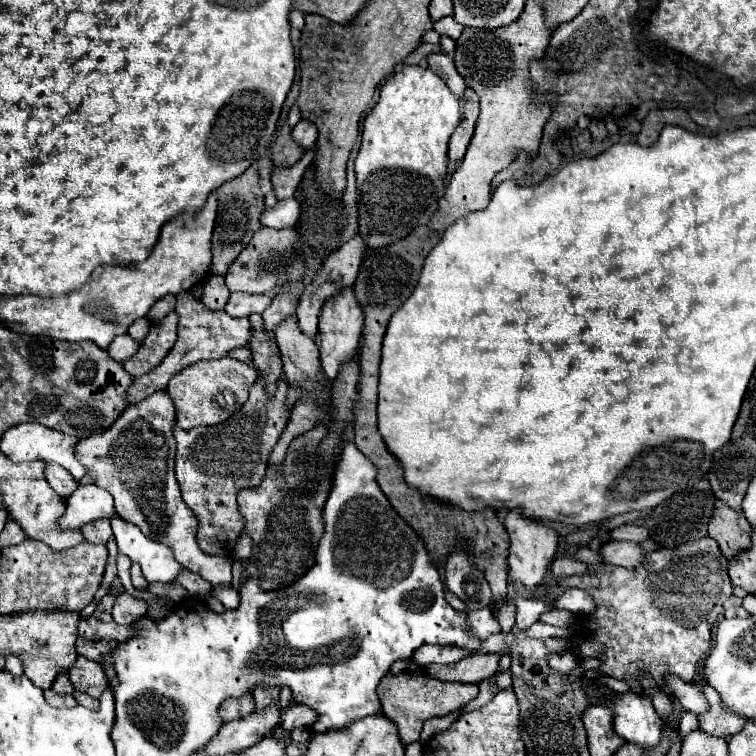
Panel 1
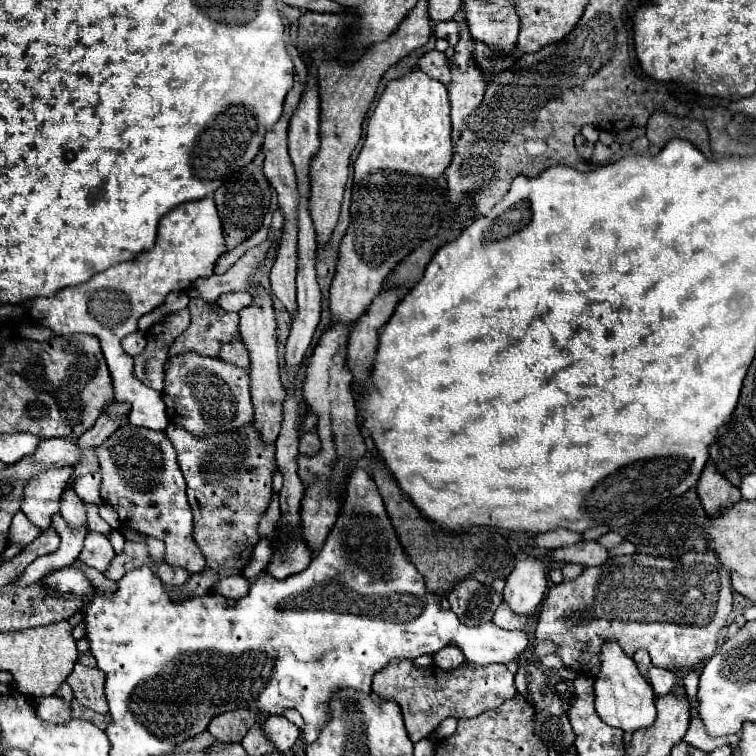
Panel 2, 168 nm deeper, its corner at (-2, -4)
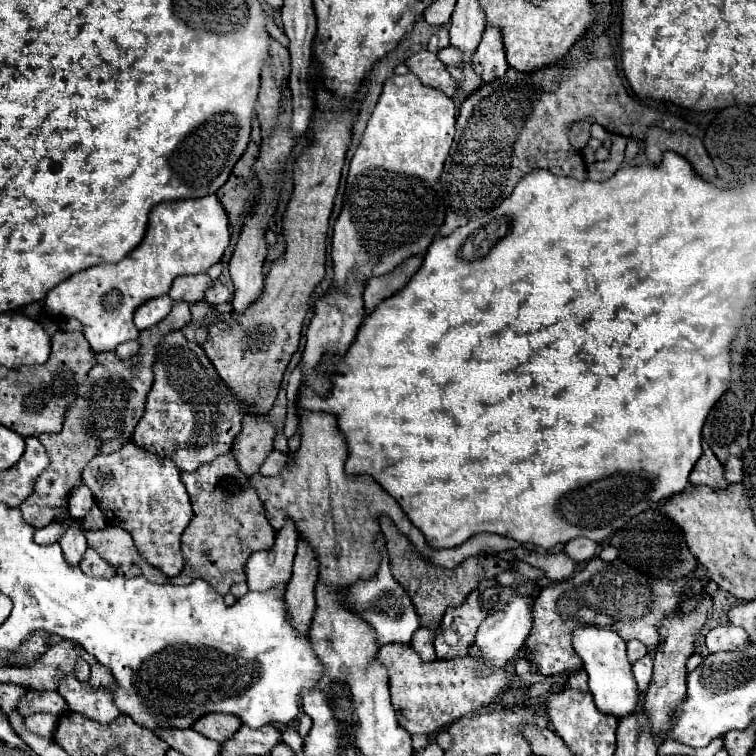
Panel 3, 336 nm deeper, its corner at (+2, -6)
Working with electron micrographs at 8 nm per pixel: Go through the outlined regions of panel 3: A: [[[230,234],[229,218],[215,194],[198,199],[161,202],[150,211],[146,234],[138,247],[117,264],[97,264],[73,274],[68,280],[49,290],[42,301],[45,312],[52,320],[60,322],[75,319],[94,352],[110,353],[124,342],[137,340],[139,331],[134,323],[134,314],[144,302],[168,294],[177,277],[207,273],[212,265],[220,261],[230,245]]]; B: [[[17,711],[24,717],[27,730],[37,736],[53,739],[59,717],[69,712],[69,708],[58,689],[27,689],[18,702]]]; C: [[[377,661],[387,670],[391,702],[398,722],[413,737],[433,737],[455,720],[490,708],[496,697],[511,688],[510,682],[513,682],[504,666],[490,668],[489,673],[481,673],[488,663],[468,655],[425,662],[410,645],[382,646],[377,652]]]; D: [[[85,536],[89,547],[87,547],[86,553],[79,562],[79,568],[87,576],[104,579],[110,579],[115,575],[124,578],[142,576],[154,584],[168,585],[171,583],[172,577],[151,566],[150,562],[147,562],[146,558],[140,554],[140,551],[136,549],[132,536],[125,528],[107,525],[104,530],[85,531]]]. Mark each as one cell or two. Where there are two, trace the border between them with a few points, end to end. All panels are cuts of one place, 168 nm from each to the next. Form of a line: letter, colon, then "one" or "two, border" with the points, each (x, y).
A: one
B: two, border (59, 716), (45, 711), (36, 711), (24, 717)
C: one
D: two, border (89, 547), (93, 547), (113, 567), (116, 574)

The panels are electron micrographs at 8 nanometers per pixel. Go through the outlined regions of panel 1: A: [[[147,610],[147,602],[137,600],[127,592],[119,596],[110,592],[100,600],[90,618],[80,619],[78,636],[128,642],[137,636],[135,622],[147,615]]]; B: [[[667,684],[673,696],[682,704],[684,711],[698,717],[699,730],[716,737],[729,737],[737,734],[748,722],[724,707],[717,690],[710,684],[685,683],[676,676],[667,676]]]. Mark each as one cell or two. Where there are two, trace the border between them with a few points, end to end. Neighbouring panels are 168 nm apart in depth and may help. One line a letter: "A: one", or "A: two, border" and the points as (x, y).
A: two, border (117, 596), (111, 608), (111, 617), (122, 625), (134, 625)
B: two, border (701, 686), (701, 692), (708, 707), (699, 717)

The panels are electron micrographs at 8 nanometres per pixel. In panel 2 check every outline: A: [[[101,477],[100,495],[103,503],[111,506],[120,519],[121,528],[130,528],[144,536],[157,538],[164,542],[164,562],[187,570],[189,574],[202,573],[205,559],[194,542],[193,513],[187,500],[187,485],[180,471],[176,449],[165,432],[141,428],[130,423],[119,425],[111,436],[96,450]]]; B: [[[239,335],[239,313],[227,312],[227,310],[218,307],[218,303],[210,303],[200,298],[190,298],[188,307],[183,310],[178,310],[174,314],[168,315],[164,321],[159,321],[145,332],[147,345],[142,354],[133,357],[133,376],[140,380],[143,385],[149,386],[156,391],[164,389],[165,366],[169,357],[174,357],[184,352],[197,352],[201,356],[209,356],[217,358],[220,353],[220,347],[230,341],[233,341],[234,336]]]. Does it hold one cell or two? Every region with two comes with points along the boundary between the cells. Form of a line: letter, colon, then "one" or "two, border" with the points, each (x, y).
A: one
B: two, border (187, 307), (190, 315), (189, 324), (172, 341), (168, 348), (169, 356)

